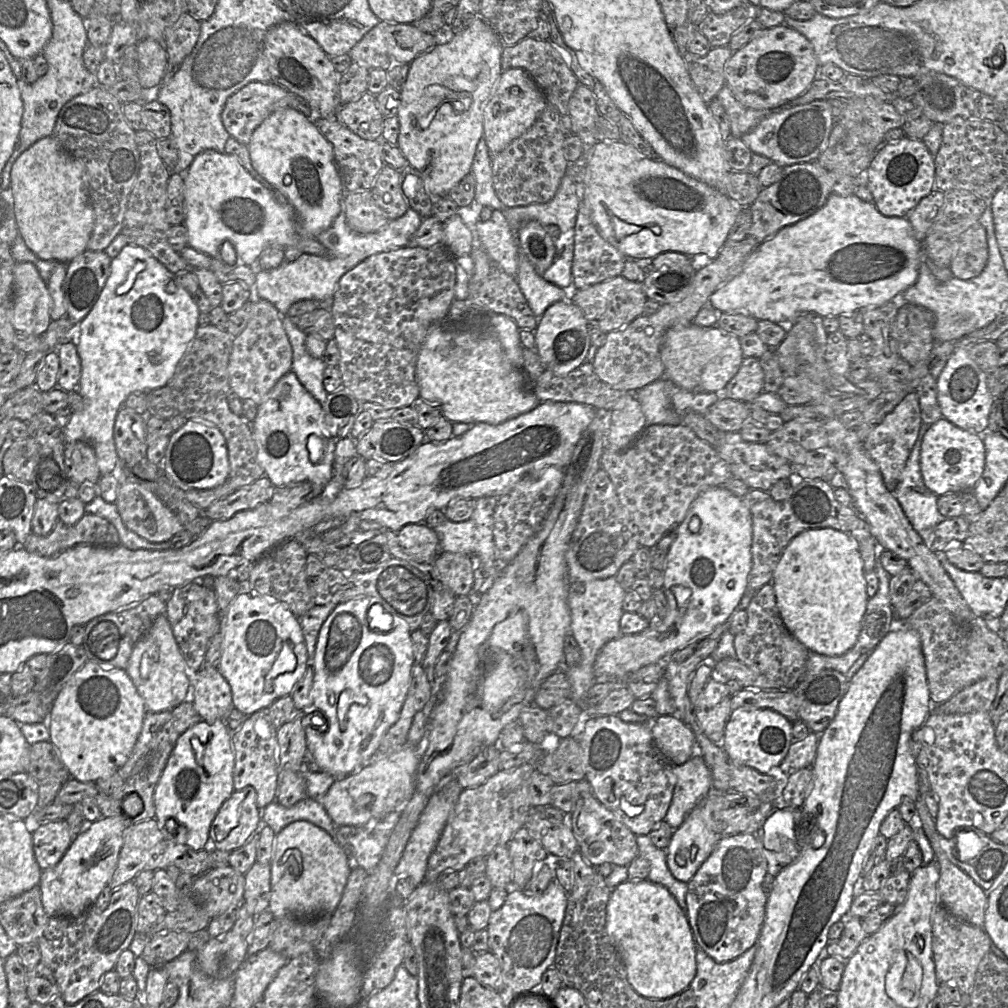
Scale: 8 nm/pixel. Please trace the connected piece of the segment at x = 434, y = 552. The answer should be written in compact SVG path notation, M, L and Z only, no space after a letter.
M425 522L405 525L397 537L400 545L419 562L434 564L440 553L438 536Z

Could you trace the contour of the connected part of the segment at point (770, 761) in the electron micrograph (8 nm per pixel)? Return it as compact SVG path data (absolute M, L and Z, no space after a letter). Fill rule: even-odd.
M740 707L731 712L720 745L732 763L775 774L793 742L792 726L785 716L771 709Z

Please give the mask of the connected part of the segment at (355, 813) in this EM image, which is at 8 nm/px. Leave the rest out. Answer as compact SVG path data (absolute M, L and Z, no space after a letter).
M404 745L375 763L366 763L354 773L337 778L321 799L322 805L337 827L375 824L387 814L401 811L409 801L420 759L420 747Z

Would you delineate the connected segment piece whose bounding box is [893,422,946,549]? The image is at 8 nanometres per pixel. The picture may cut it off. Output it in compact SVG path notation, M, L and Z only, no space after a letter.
M922 422L918 438L893 494L914 530L930 549L931 535L935 526L946 518L938 510L938 496L926 487L921 473L921 448L928 427Z

